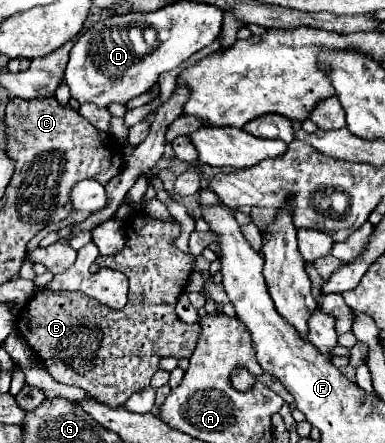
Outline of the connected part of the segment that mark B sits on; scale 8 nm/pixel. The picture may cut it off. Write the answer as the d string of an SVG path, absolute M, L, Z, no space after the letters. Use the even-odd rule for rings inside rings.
M134 212L126 220L126 234L128 242L118 256L98 256L96 262L90 266L90 272L98 272L100 268L112 268L122 272L130 280L128 290L128 304L120 310L112 310L98 300L82 294L82 292L52 292L42 290L32 296L28 306L22 310L18 318L18 330L22 338L30 344L36 356L46 364L52 378L62 384L78 386L98 402L108 406L124 404L134 392L146 388L158 370L158 364L166 356L176 358L190 358L194 346L198 344L200 324L186 324L178 318L176 305L188 284L194 258L182 250L178 250L170 240L180 236L180 222L176 220L158 220L146 212Z

